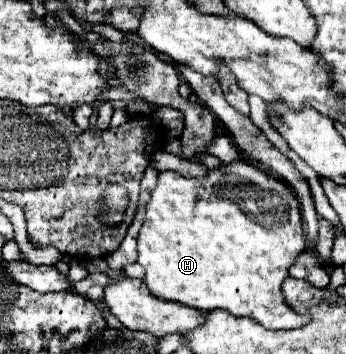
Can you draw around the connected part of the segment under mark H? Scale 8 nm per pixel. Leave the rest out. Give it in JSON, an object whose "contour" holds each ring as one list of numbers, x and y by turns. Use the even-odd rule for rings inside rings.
{"contour":[[233,162,211,170,205,180,191,180,177,172,161,172,153,200,147,204,147,218,139,232,139,264,145,268,145,284,153,296,181,302,199,310,227,310,233,316,247,316,269,330,291,330,305,326,311,318,297,314,285,304,281,284,289,276,295,256,307,248,295,192,277,176,251,164],[235,184,255,184,255,200,241,198]]}

